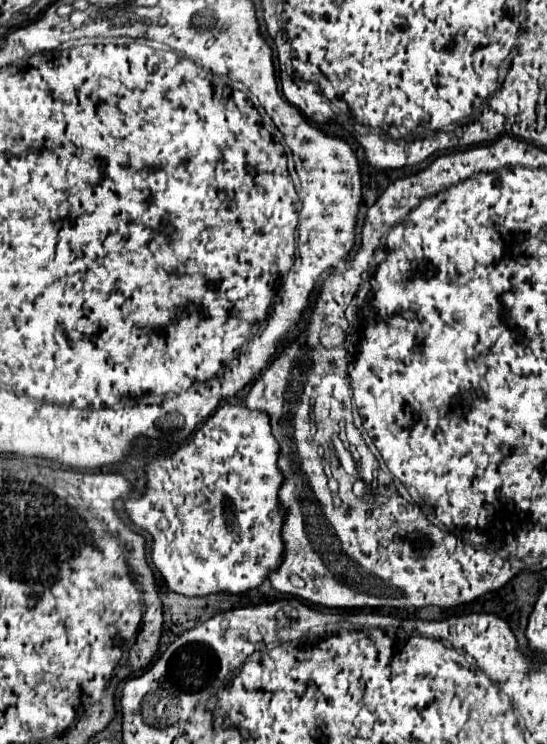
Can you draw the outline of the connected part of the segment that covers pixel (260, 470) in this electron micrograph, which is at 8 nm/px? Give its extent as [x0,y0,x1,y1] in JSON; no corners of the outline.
[125,405,283,595]

